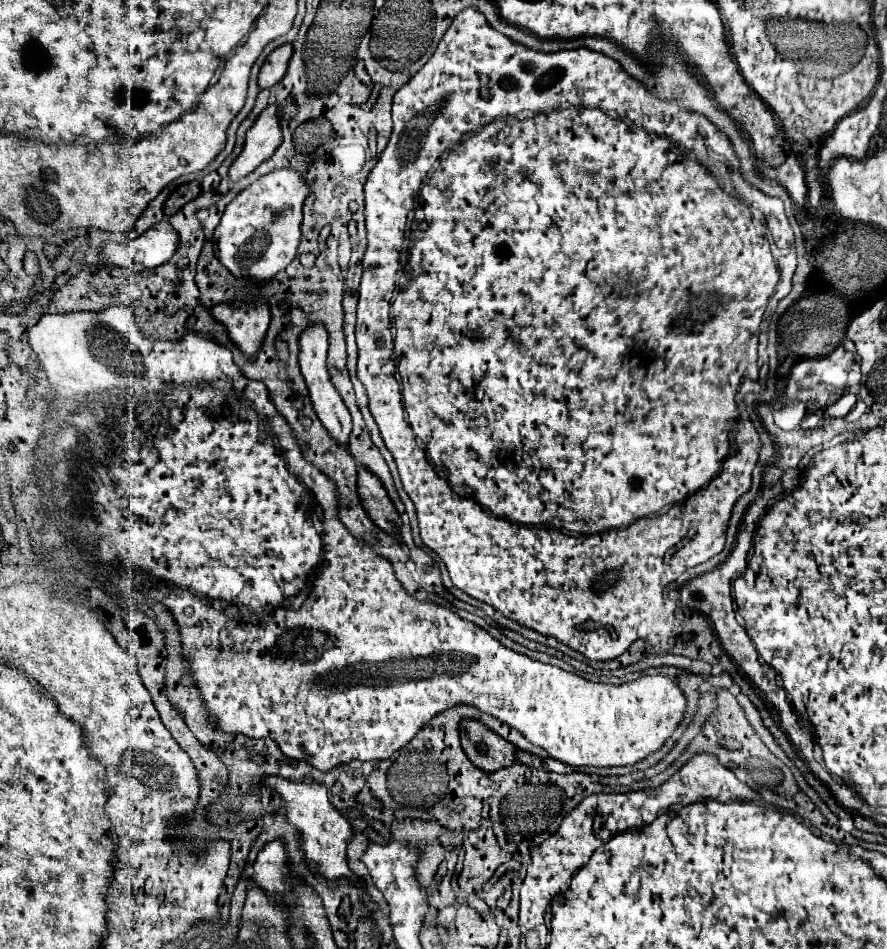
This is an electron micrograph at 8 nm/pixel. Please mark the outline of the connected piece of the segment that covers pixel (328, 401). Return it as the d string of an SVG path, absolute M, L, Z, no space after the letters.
M323 324L307 326L299 336L299 366L301 366L301 374L305 376L305 382L307 382L311 400L313 400L313 408L315 408L319 420L323 422L323 426L329 430L329 434L339 444L347 446L349 432L351 432L351 414L349 414L347 406L343 404L339 392L331 384L331 376L327 370L327 348L329 348L329 334L327 334L325 326Z

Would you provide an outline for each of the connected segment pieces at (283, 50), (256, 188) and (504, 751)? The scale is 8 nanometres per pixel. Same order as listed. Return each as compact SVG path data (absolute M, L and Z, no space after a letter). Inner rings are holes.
M283 44L267 56L259 72L259 88L271 88L283 80L283 76L287 74L287 64L291 54L293 54L293 44Z
M291 168L273 170L257 178L251 186L239 192L225 208L225 214L213 234L215 254L233 276L253 276L257 280L269 280L279 270L287 268L297 256L301 240L303 202L309 196L309 182L305 176ZM259 232L259 246L243 246Z
M477 720L461 724L461 746L467 758L483 772L497 772L515 762L515 746Z

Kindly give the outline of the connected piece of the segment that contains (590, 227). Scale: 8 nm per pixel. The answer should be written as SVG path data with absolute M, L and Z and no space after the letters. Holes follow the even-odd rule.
M471 6L471 8L465 8L465 10L463 10L463 12L459 12L459 14L457 14L457 16L455 16L455 18L453 18L453 22L451 22L451 26L449 26L449 30L447 30L447 32L445 32L445 36L443 36L443 38L441 38L441 42L439 42L439 46L437 46L437 50L435 50L435 54L433 54L433 56L431 56L431 60L429 60L429 62L427 62L427 64L425 64L425 66L423 66L423 68L421 68L421 70L419 70L419 72L417 72L417 74L415 74L415 76L413 76L413 78L411 78L411 80L409 80L409 82L407 82L407 84L405 84L405 86L401 86L401 88L399 88L399 90L397 90L397 92L395 92L395 96L393 96L393 134L391 134L391 140L389 140L389 144L387 144L387 148L385 148L385 150L383 150L383 154L381 154L381 156L379 156L379 162L377 162L377 164L375 164L375 168L373 168L373 170L371 170L371 174L369 174L369 178L367 178L367 182L365 182L365 216L366 216L366 219L365 219L365 225L366 225L366 232L367 232L367 250L365 250L365 256L363 256L363 278L361 278L361 286L359 286L359 306L357 306L357 330L355 330L355 336L357 336L357 348L359 348L359 362L357 362L357 378L359 378L359 380L361 380L361 384L363 384L363 386L365 386L365 390L367 390L367 396L369 396L369 410L371 410L371 414L373 414L373 418L375 418L375 422L377 422L377 426L379 426L379 430L381 430L381 436L383 436L383 440L385 440L385 446L387 446L387 450L389 450L389 452L391 452L391 454L393 454L393 458L395 458L395 462L397 462L397 468L399 468L399 476L401 476L401 484L403 484L403 490L405 490L405 492L407 492L407 494L409 494L409 498L411 498L411 500L413 500L413 504L415 504L415 510L417 510L417 518L419 518L419 532L421 532L421 540L423 540L423 544L425 544L425 546L427 546L427 548L431 548L431 550L433 550L433 552L435 552L435 554L437 554L437 556L439 556L439 558L441 558L441 560L443 560L443 562L445 562L445 566L447 566L447 570L449 570L449 576L451 576L451 580L453 580L453 584L455 584L455 586L457 586L457 588L459 588L459 590L463 590L463 592L465 592L465 594L469 594L469 596L471 596L471 598L477 598L477 600L481 600L481 602L485 602L485 604L489 604L489 606L493 606L493 608L495 608L495 610L499 610L499 612L501 612L501 614L503 614L503 616L505 616L505 618L509 618L509 620L515 620L515 622L519 622L519 624L521 624L521 626L527 626L527 628L531 628L531 630L535 630L535 632L539 632L539 634L545 634L545 636L551 636L551 638L557 638L557 640L559 640L559 642L563 642L563 644L567 644L567 646L569 646L569 648L573 648L573 650L577 650L577 652L581 652L581 654L583 654L583 656L587 656L587 658L589 658L589 660L613 660L613 658L617 658L617 656L621 656L621 654L623 654L623 652L625 652L625 650L627 650L627 648L629 648L629 646L631 646L631 644L633 644L633 642L635 642L635 640L639 640L639 638L645 638L645 636L649 636L649 634L653 634L653 632L655 632L655 630L659 630L659 628L661 628L661 624L663 624L663 622L665 622L665 600L663 600L663 588L665 588L665 586L667 586L667 584L669 584L669 582L673 582L673 580L675 580L675 578L677 578L677 576L679 576L679 574L683 574L683 572L685 572L685 570L687 570L687 568L693 568L693 566L697 566L697 564L701 564L701 562L705 562L705 560L709 560L709 558L713 558L713 556L717 556L717 554L719 554L719 552L721 552L721 550L723 550L723 546L725 546L725 532L727 532L727 524L729 524L729 518L731 518L731 510L733 510L733 506L735 506L735 502L737 502L737 500L739 500L739 498L741 498L741 496L743 496L743 494L745 494L745 492L747 492L747 490L749 490L749 488L751 488L751 474L753 474L753 468L755 468L755 464L757 464L757 460L759 460L759 448L761 448L761 444L759 444L759 440L757 440L757 432L751 432L751 434L745 434L745 442L747 442L747 444L745 444L745 446L739 446L739 452L737 452L737 454L733 454L733 456L729 456L729 446L731 446L731 440L729 440L729 432L731 432L731 428L733 428L733 424L735 424L735 420L737 420L737 416L739 416L739 412L737 412L737 404L735 404L735 394L736 394L736 400L737 400L737 401L736 401L736 402L737 402L737 403L738 403L738 404L740 404L740 403L742 403L742 400L743 400L743 396L744 396L744 395L746 395L746 394L747 394L747 393L751 393L751 392L753 392L753 393L759 393L759 388L760 388L760 386L759 386L759 384L760 384L760 382L759 382L759 380L758 380L758 381L757 381L757 376L759 376L759 368L757 368L757 358L759 358L759 356L757 356L757 344L759 344L759 334L761 334L761 322L763 322L763 316L765 316L765 308L767 308L767 304L769 304L769 296L771 296L771 294L773 294L773 292L775 292L775 286L777 286L777 282L779 282L779 268L777 268L777 267L778 267L778 265L777 265L777 260L778 260L778 259L779 259L779 258L780 258L780 257L782 257L782 256L781 256L781 255L782 255L782 251L781 251L781 249L780 249L780 252L779 252L779 251L778 251L778 254L776 254L776 250L777 250L777 248L778 248L778 246L777 246L777 245L776 245L776 244L775 244L775 241L774 241L774 238L773 238L773 236L771 236L771 234L770 234L770 232L769 232L769 230L768 230L768 228L767 228L767 227L766 227L766 226L765 226L765 217L764 217L764 214L763 214L763 213L762 213L762 212L761 212L761 210L757 210L757 209L756 209L756 208L749 208L749 206L747 206L747 204L743 204L743 201L741 201L741 200L740 200L740 199L739 199L739 195L741 195L741 194L738 194L738 193L737 193L737 192L736 192L736 191L735 191L735 189L734 189L734 186L733 186L733 183L732 183L732 181L731 181L731 172L739 172L739 158L737 158L737 154L735 154L735 150L733 150L733 146L731 146L731 140L729 140L729 136L727 136L727 134L725 134L725 132L723 132L723 130L719 130L719 128L717 128L717 126L715 126L715 124L711 124L711 122L709 122L709 120L707 120L707 118L705 118L705 116L699 116L699 114L697 114L697 112L691 112L691 110L689 110L689 108L685 108L685 106L681 106L681 104L679 104L679 102L677 102L677 100L659 100L659 98L657 98L657 96L655 96L655 94L653 94L653 92L651 92L651 90L649 90L649 88L647 88L647 86L645 86L645 84L643 84L643 82L639 82L639 80L637 80L637 78L633 78L633 76L629 76L629 74L627 74L627 72L625 72L625 70L623 70L623 66L621 66L621 64L619 64L619 62L617 62L617 60L613 60L613 58L609 58L609 56L605 56L605 54L601 54L601 52L595 52L595 50L589 50L589 48L585 48L585 46L583 46L583 48L575 48L575 50L559 50L559 52L539 52L539 50L531 50L531 48L525 48L525 46L523 46L523 44L517 44L517 42L513 42L513 40L509 40L509 38L507 38L507 36L503 36L503 34L501 34L501 32L497 32L497 30L495 30L495 28L491 28L491 26L489 26L489 22L487 22L487 18L485 18L485 16L483 16L483 14L481 14L481 12L479 12L479 10L477 10L477 8L473 8L473 6ZM523 110L527 110L527 112L547 112L547 114L535 114L535 116L533 116L533 118L525 118L525 120L519 120L519 118L515 118L515 116L517 116L517 114L519 114L519 112L523 112ZM706 126L711 126L711 149L710 149L710 148L709 148L709 144L708 144L708 143L707 143L707 142L708 142L708 141L707 141L707 130L706 130L706 129L705 129L705 128L706 128ZM657 134L667 134L667 136L669 136L669 138L671 138L671 140L675 140L675 142L679 142L679 146L683 146L683 148L685 148L685 150L683 150L683 149L682 149L682 148L680 148L680 147L679 147L679 146L677 146L677 144L675 144L675 142L671 142L671 140L669 140L669 138L665 138L665 136L657 136ZM693 152L695 152L695 154L701 154L701 156L705 156L705 154L707 154L707 155L708 155L708 159L710 159L710 160L711 160L711 161L714 161L714 162L722 162L722 164L723 164L723 163L724 163L724 164L726 164L726 163L727 163L727 162L726 162L726 160L725 160L725 158L727 158L727 160L729 160L729 162L731 162L731 165L728 165L728 164L726 164L726 165L727 165L727 167L731 167L731 170L729 170L729 171L730 171L730 176L729 176L729 178L728 178L728 179L720 179L720 180L717 180L717 179L715 179L715 178L714 178L714 177L713 177L713 176L712 176L712 174L711 174L711 172L710 172L710 171L709 171L709 170L708 170L708 169L707 169L707 167L704 167L704 166L702 166L702 165L701 165L701 162L700 162L700 160L698 160L698 159L697 159L697 158L696 158L696 157L695 157L695 155L694 155L694 153L693 153ZM413 206L415 206L415 208L414 208L414 209L415 209L415 213L414 213L414 216L413 216L413 222L411 222L411 225L410 225L410 226L409 226L409 224L407 224L407 222L408 222L408 214L409 214L409 210L413 210ZM399 256L400 256L400 262L401 262L401 264L402 264L402 265L403 265L403 274L400 274L400 275L399 275L399 279L398 279L398 283L397 283L397 286L396 286L396 289L395 289L395 280L397 280L397 272L399 272ZM393 357L394 357L394 359L395 359L395 362L396 362L396 371L397 371L397 372L398 372L398 373L399 373L399 374L400 374L400 376L401 376L401 382L400 382L400 390L401 390L401 392L399 392L399 382L397 382L397 380L395 380L395 374L396 374L396 373L395 373L395 362L393 362ZM435 468L437 468L437 470L443 470L443 474L445 474L445 476L441 476L441 478L443 478L443 480L441 480L441 478L439 478L439 476L437 476L437 472L435 472ZM449 484L451 484L451 486L453 486L453 488L455 488L455 490L461 490L461 492L463 492L463 496L467 496L467 498L461 498L461 496L457 496L457 494L455 494L455 492L453 492L453 490L451 490L451 486L449 486ZM559 530L567 530L567 532L577 532L577 534L595 534L595 536L567 536L567 534L563 534L563 532L559 532Z

